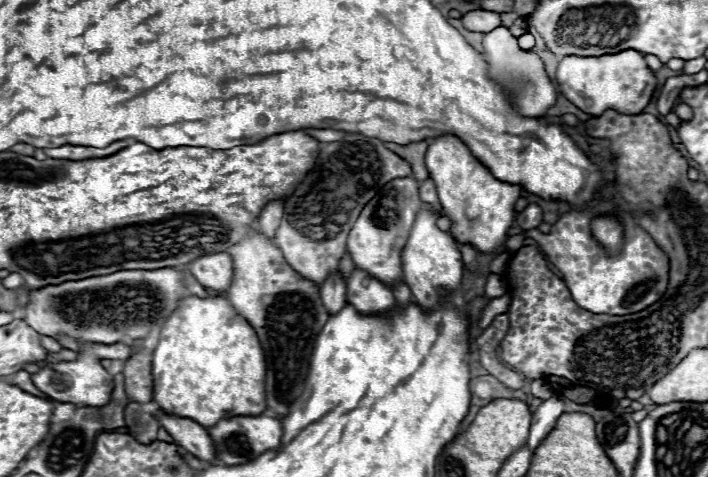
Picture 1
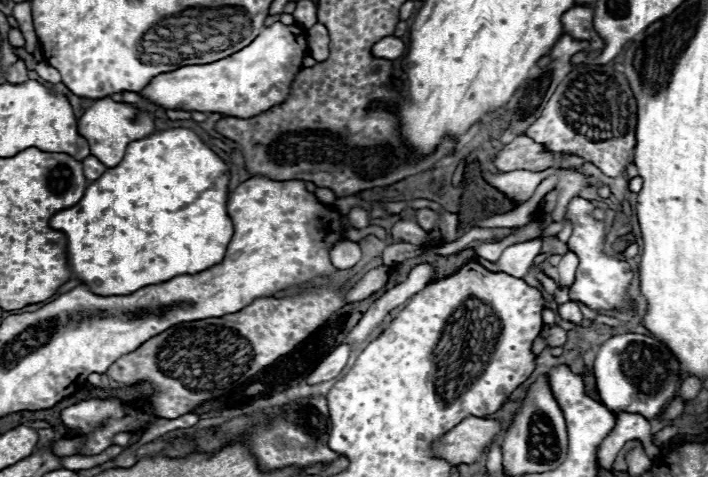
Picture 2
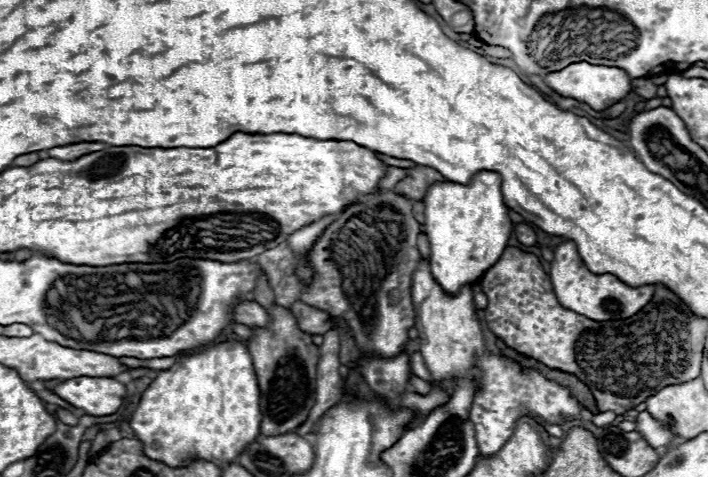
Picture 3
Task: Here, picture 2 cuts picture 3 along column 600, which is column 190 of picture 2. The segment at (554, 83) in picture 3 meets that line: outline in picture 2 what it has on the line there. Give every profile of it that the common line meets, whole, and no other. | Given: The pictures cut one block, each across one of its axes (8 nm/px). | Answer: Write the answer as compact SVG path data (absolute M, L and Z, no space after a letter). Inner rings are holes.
M276 22L264 28L262 34L240 52L210 64L182 66L174 72L160 74L140 94L164 108L220 112L238 114L238 118L254 118L288 100L292 82L302 70L306 54L308 46L304 28L300 28L298 24L286 26L282 22Z

